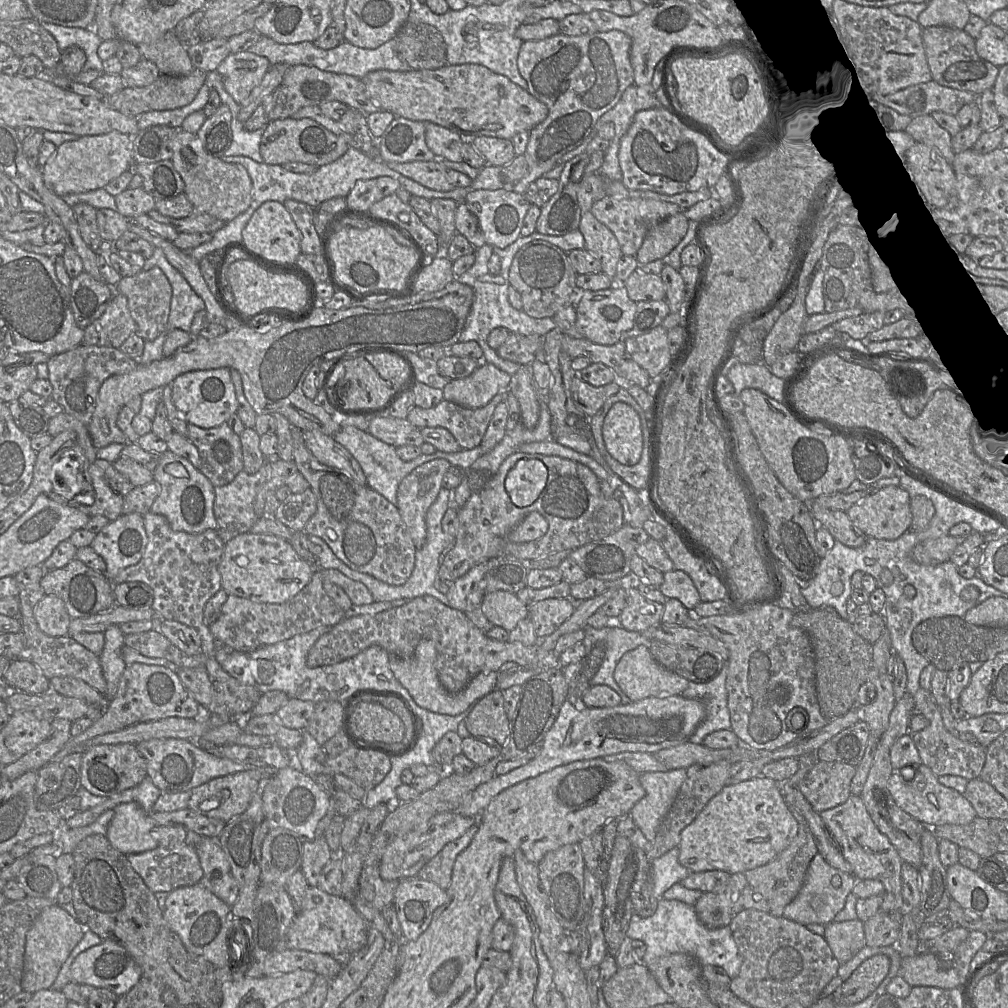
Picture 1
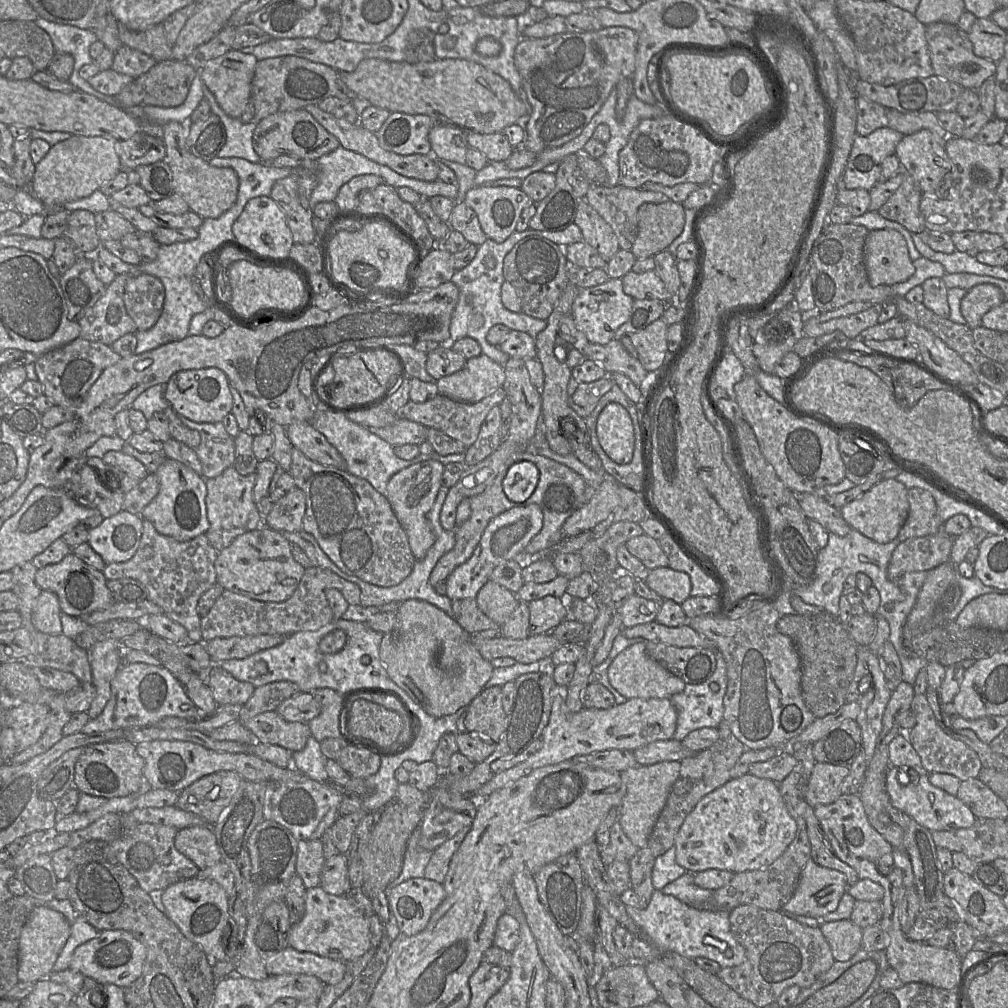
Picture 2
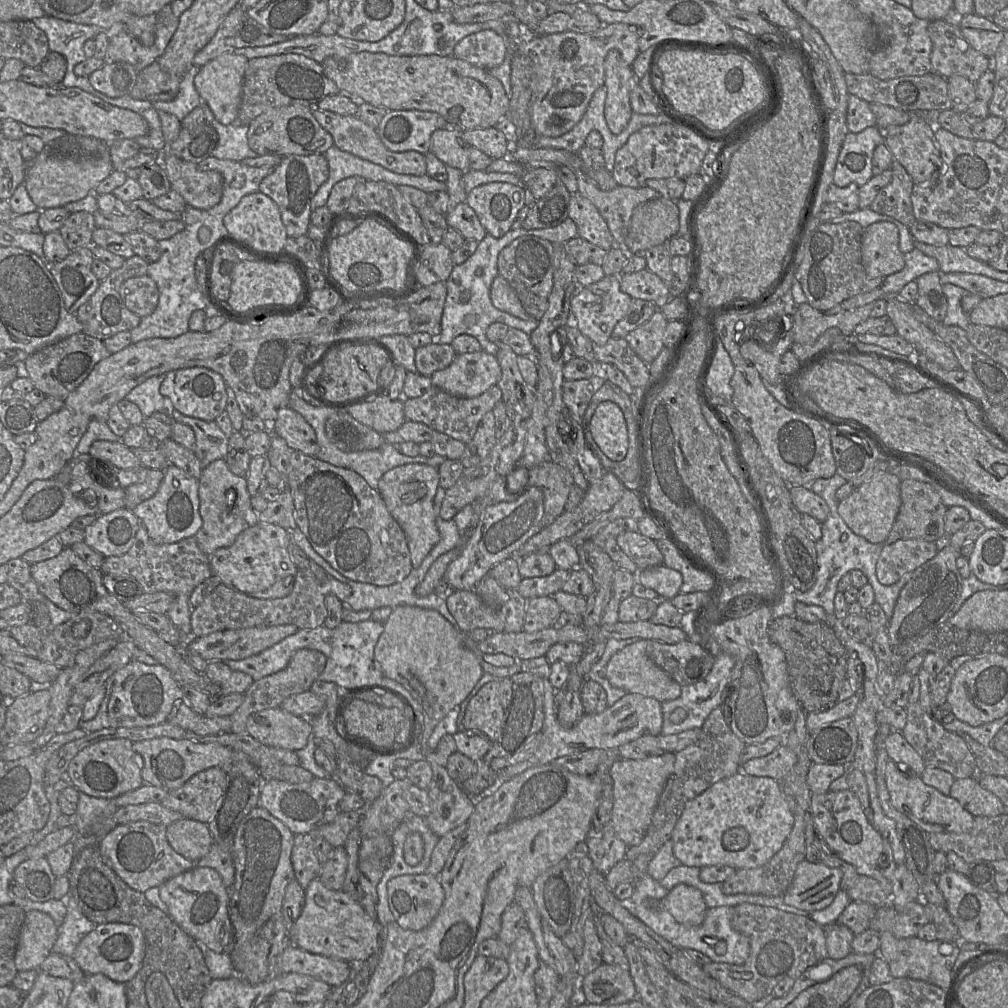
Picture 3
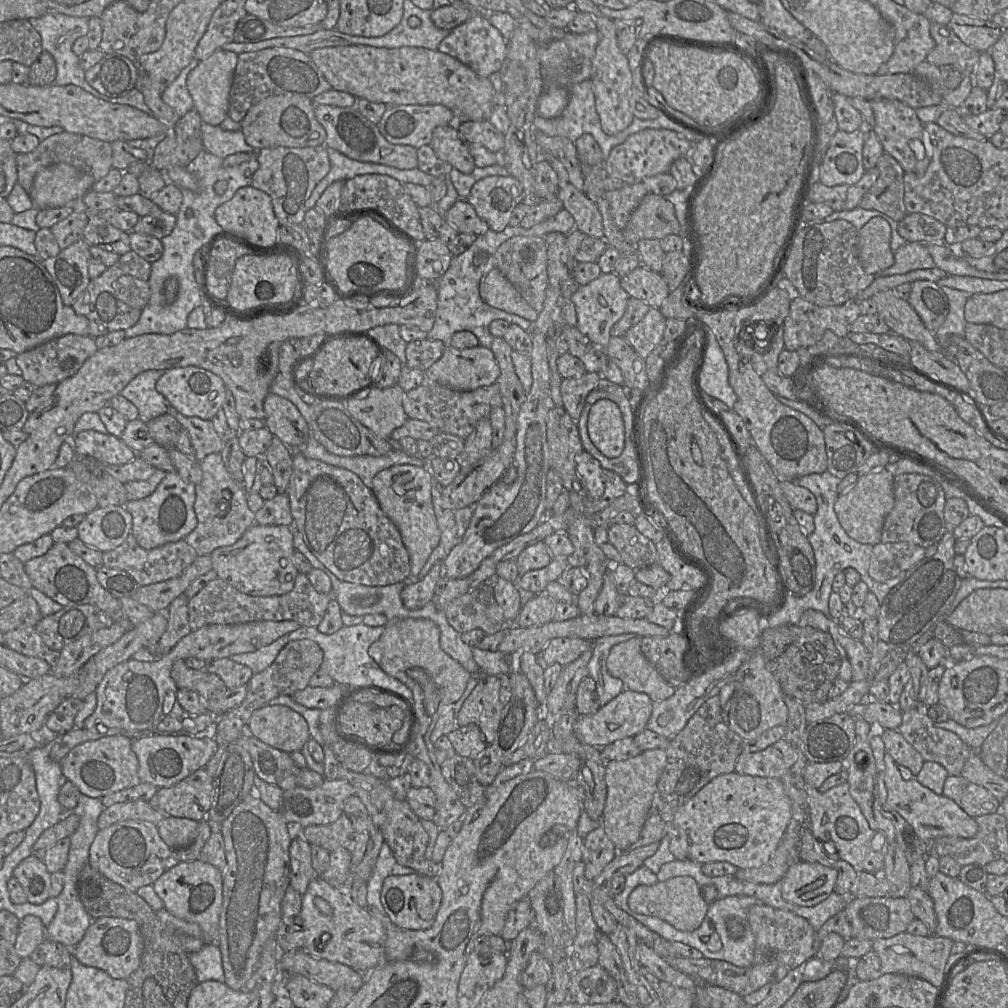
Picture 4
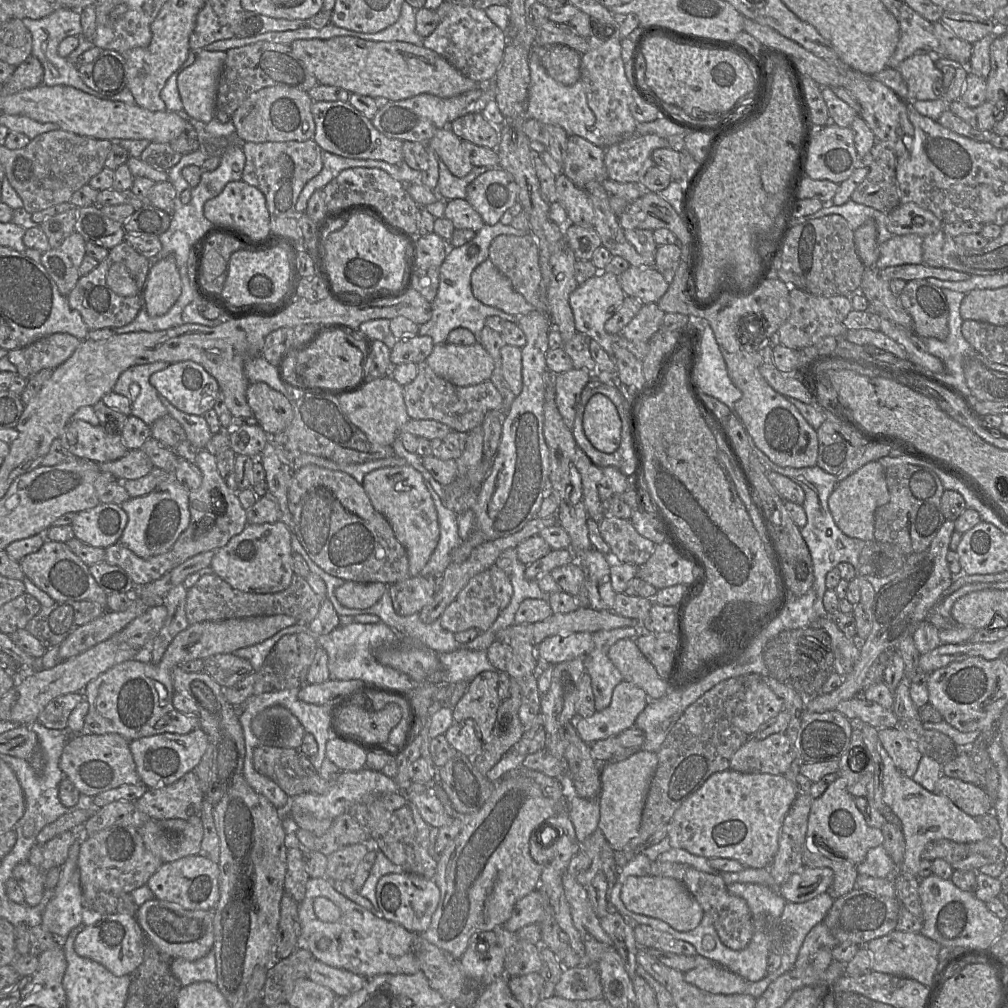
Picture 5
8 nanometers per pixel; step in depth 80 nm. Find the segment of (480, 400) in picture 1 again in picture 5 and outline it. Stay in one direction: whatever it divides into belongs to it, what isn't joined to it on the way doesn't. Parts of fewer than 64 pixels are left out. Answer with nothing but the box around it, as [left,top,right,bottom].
[426,342,494,386]

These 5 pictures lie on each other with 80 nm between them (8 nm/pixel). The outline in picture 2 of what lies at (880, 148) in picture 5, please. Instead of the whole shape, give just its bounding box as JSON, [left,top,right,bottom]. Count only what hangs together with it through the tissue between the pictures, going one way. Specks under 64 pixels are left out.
[878,169,926,233]

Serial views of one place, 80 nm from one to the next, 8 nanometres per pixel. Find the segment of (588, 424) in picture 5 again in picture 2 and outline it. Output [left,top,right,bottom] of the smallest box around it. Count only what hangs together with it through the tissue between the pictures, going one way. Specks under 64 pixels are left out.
[596,403,635,464]

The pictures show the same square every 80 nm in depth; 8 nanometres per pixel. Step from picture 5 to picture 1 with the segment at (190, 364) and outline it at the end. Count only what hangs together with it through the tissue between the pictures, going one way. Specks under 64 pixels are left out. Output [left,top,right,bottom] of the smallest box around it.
[170,369,238,428]

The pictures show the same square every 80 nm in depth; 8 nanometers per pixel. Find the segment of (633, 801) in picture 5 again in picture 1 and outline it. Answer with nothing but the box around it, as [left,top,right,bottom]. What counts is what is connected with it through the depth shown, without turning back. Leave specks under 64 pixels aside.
[629,768,685,843]

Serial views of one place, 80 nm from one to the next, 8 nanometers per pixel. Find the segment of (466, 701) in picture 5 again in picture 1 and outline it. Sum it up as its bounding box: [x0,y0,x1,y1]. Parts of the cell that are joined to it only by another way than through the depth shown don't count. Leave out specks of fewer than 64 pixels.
[465,689,510,746]

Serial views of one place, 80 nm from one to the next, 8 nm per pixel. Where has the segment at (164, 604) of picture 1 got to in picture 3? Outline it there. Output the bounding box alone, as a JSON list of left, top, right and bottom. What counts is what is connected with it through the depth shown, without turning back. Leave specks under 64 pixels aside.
[100,523,213,641]

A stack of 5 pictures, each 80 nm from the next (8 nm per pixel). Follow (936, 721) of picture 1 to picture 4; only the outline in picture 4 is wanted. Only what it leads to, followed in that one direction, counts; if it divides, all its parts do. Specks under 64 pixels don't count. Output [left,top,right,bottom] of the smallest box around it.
[897,708,974,776]

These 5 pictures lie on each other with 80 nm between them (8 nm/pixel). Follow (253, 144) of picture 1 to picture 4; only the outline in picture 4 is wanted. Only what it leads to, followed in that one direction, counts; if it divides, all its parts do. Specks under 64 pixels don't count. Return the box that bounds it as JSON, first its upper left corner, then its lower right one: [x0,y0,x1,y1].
[201,121,255,159]

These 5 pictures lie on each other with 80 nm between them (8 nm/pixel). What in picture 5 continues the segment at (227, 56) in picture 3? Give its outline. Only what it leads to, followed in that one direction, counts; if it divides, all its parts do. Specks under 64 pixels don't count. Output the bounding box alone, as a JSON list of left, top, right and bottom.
[177,50,225,124]

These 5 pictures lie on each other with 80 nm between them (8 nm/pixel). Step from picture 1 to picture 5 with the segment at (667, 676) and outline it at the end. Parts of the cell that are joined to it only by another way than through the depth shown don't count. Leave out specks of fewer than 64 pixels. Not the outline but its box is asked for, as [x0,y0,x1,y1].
[608,638,675,700]

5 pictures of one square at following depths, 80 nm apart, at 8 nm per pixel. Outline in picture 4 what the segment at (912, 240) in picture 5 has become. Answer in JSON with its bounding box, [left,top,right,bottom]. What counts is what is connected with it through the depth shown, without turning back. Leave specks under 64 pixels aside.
[874,241,935,277]

